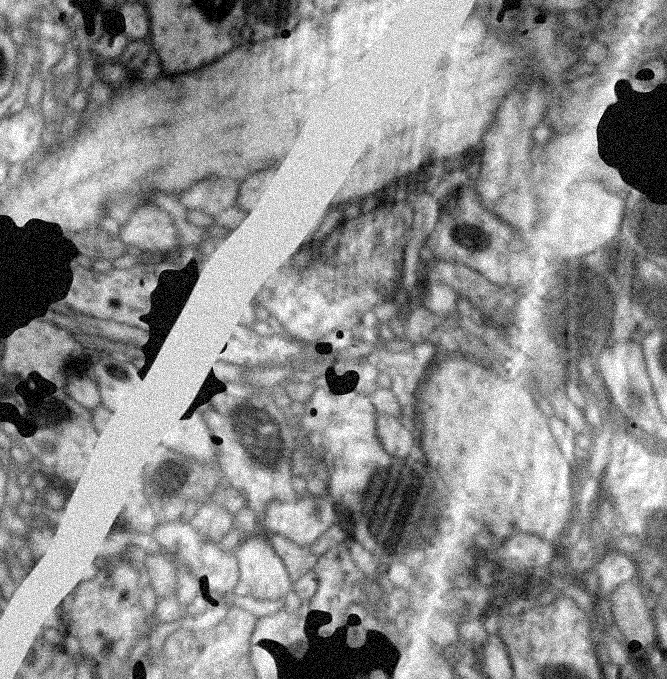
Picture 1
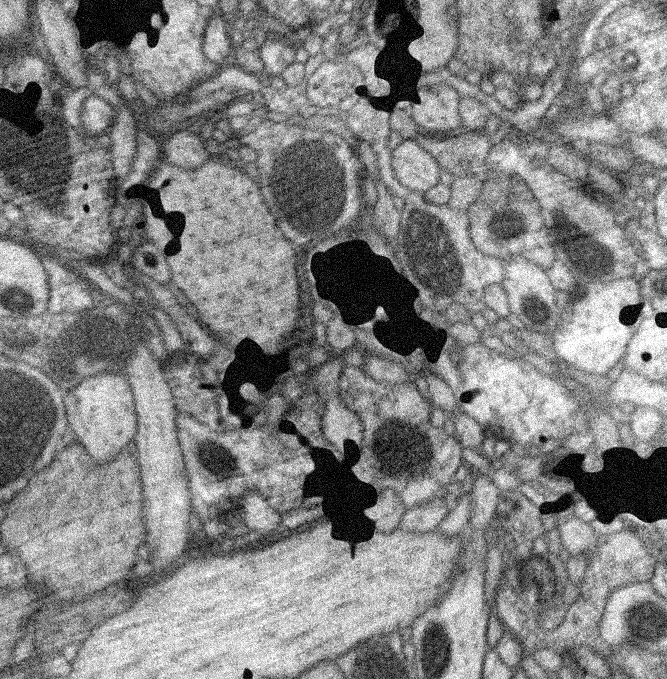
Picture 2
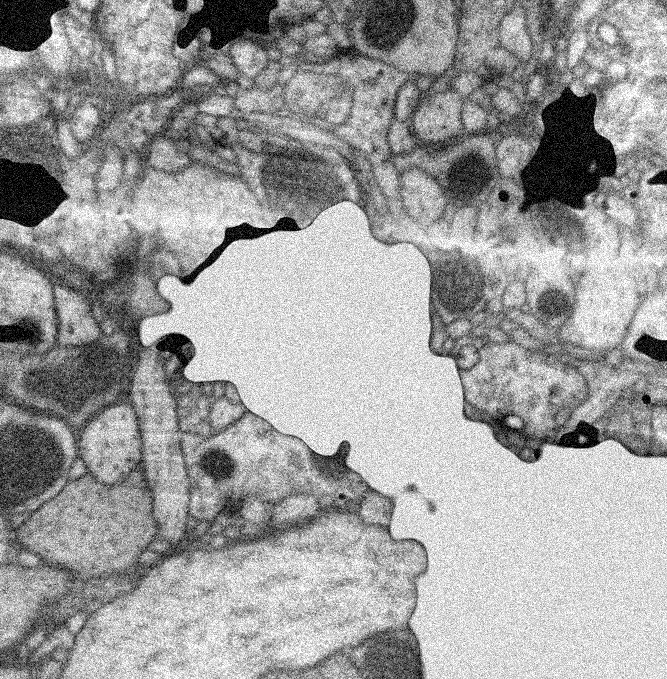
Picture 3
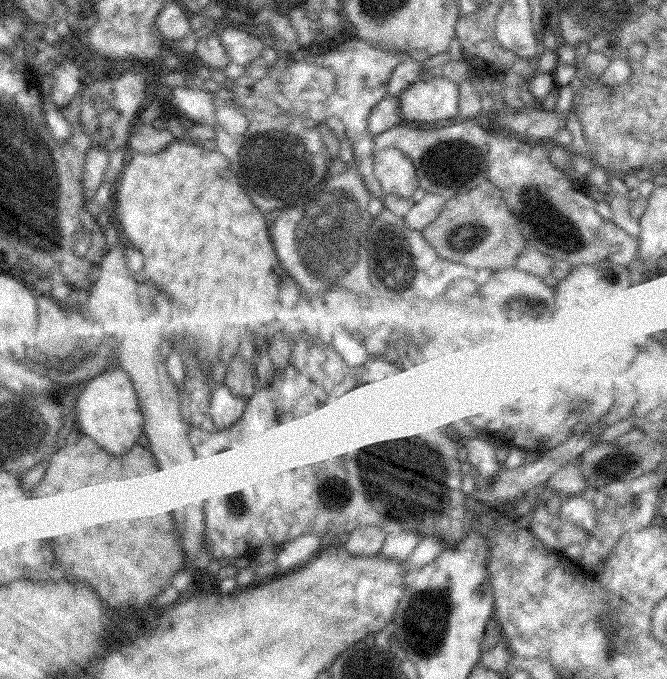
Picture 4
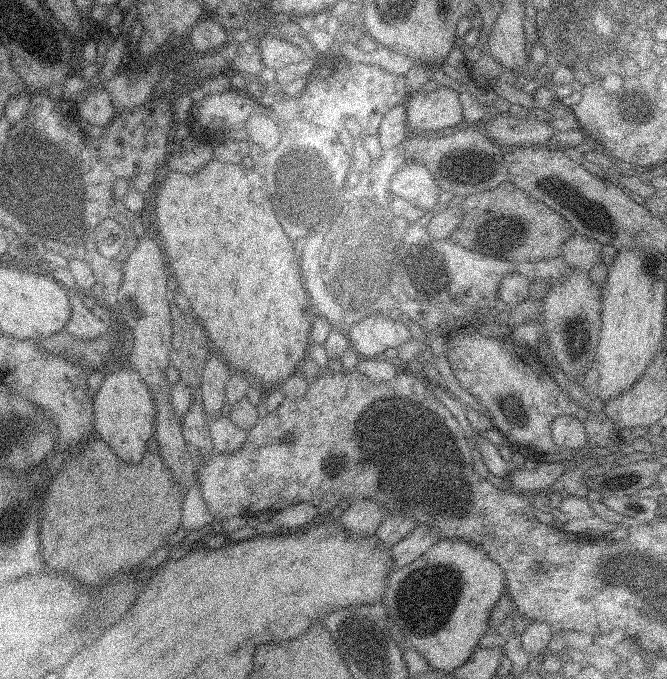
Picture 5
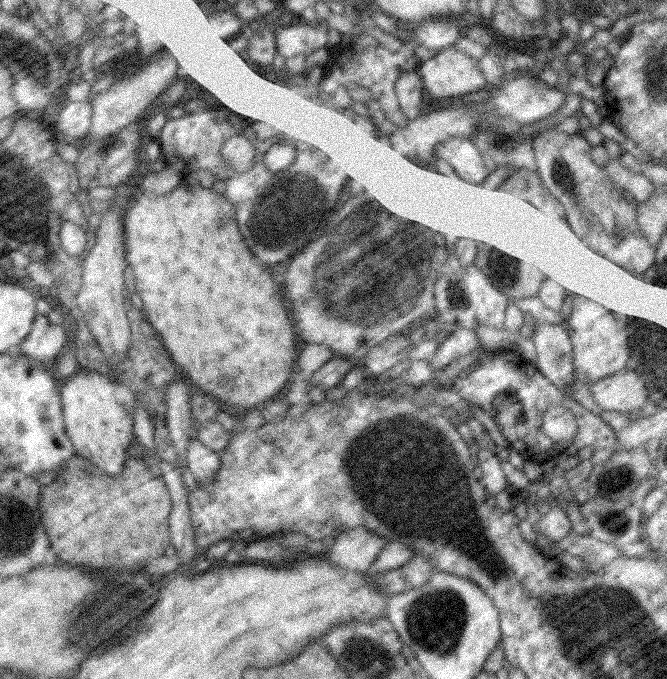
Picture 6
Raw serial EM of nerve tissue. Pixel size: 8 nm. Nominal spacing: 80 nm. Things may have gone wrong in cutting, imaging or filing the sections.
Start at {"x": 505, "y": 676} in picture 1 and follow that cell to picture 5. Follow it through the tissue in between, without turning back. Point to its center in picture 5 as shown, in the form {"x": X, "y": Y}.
{"x": 206, "y": 36}

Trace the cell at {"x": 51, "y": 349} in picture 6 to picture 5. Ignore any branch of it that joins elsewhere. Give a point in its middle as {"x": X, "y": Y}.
{"x": 86, "y": 327}

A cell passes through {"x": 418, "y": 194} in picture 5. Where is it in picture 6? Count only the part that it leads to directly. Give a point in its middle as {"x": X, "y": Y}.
{"x": 464, "y": 157}

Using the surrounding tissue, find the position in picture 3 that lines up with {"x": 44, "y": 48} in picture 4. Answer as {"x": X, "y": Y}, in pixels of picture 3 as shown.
{"x": 67, "y": 87}

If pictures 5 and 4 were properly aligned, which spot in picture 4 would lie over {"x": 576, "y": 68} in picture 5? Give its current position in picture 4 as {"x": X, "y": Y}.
{"x": 583, "y": 52}

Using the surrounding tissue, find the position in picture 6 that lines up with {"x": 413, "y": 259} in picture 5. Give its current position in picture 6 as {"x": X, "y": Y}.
{"x": 445, "y": 273}

